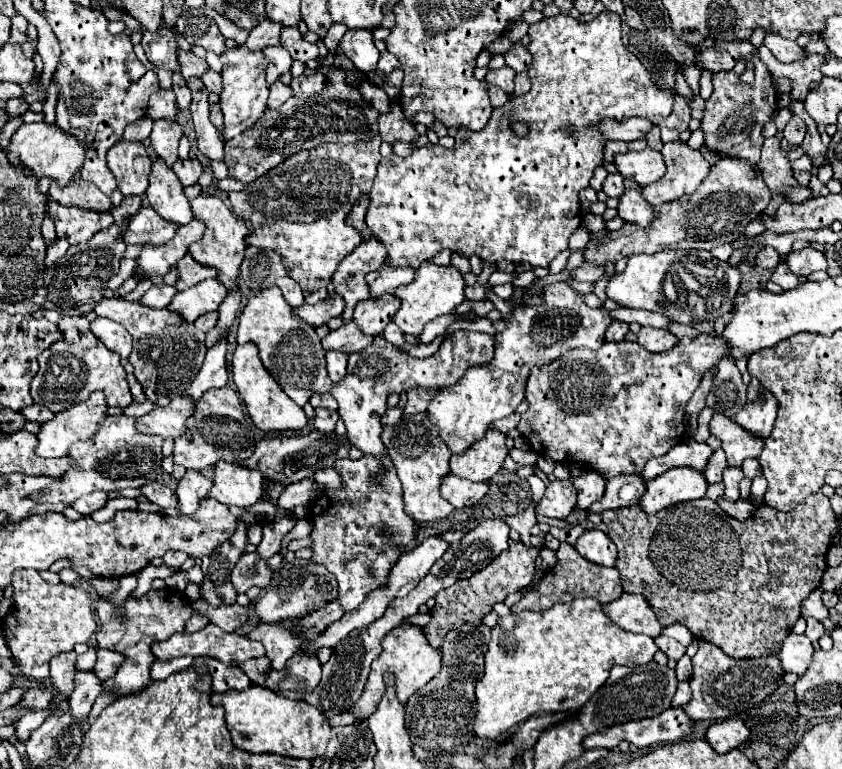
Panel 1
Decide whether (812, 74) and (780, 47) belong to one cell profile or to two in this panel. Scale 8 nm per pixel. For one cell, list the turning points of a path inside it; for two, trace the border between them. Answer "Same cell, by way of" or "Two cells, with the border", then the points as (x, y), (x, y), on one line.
Two cells, with the border (785, 63), (797, 63), (798, 61), (808, 58), (808, 56)

